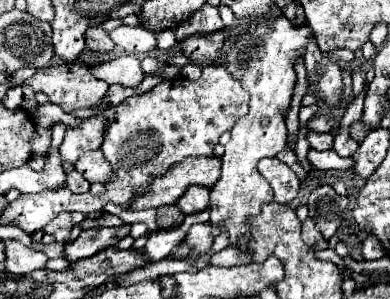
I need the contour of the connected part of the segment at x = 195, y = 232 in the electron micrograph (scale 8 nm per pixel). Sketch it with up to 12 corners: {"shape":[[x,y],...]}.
{"shape":[[211,224],[191,226],[185,242],[193,244],[185,260],[205,254],[213,244]]}

